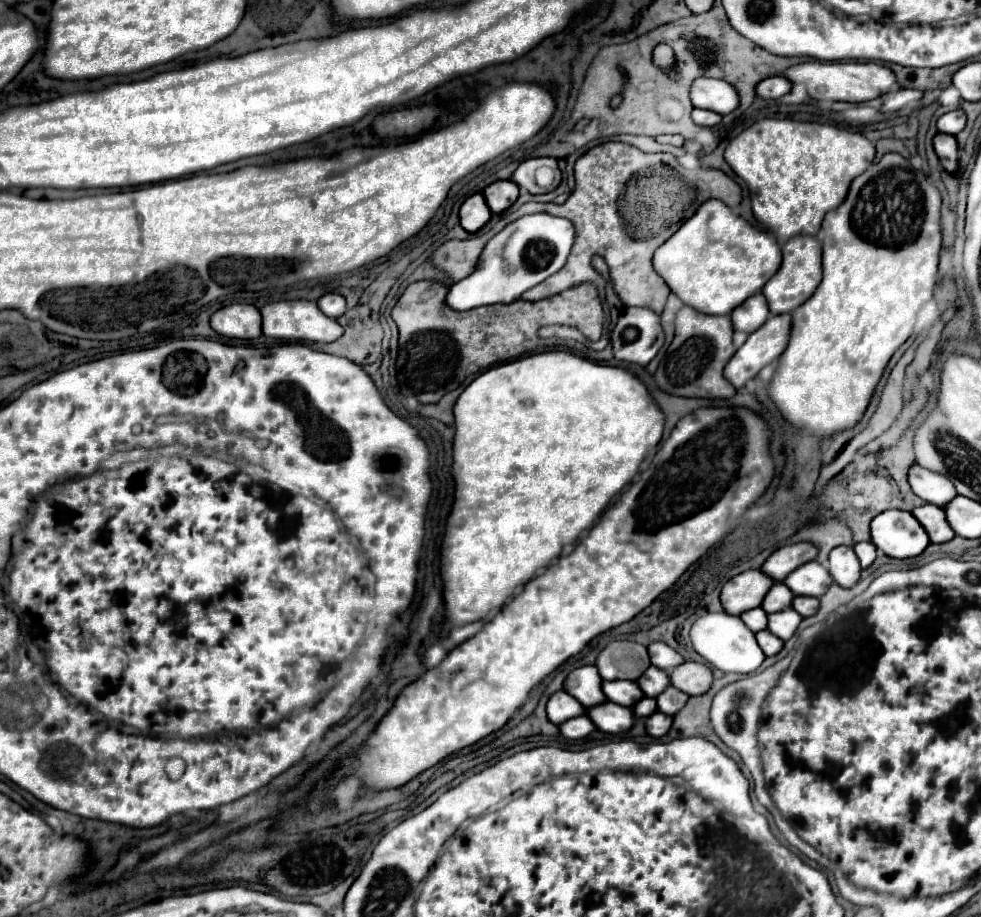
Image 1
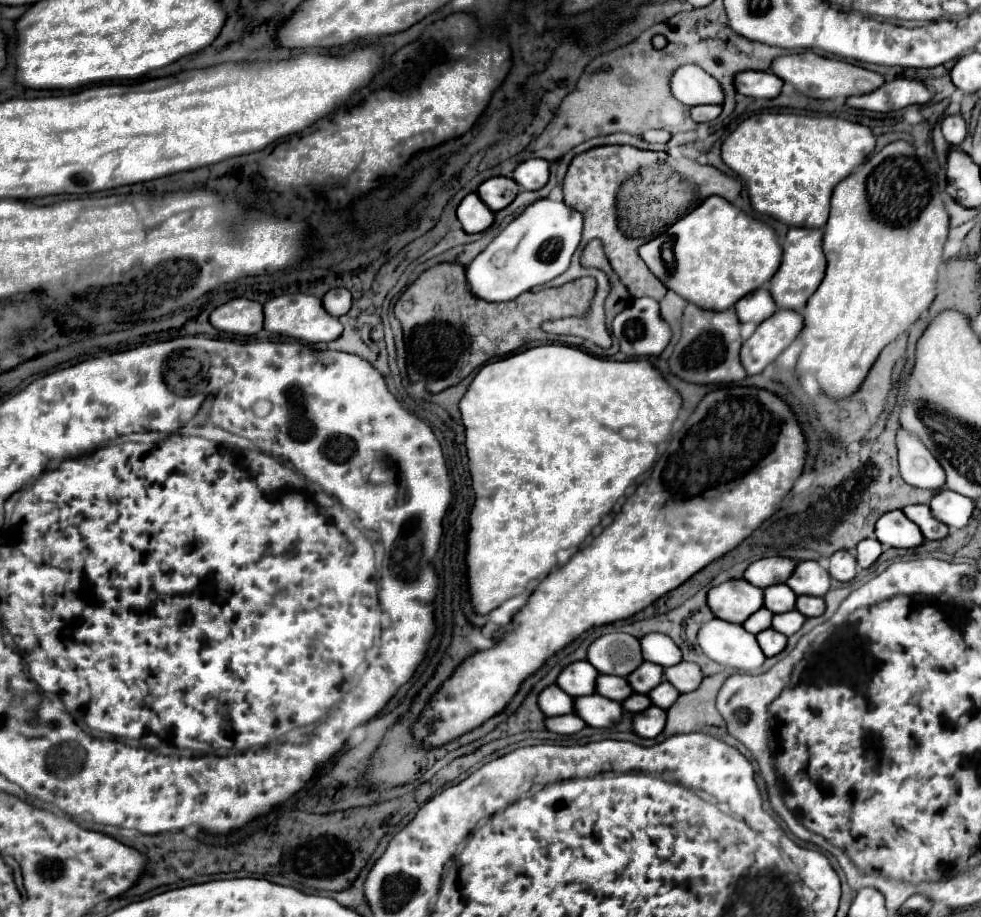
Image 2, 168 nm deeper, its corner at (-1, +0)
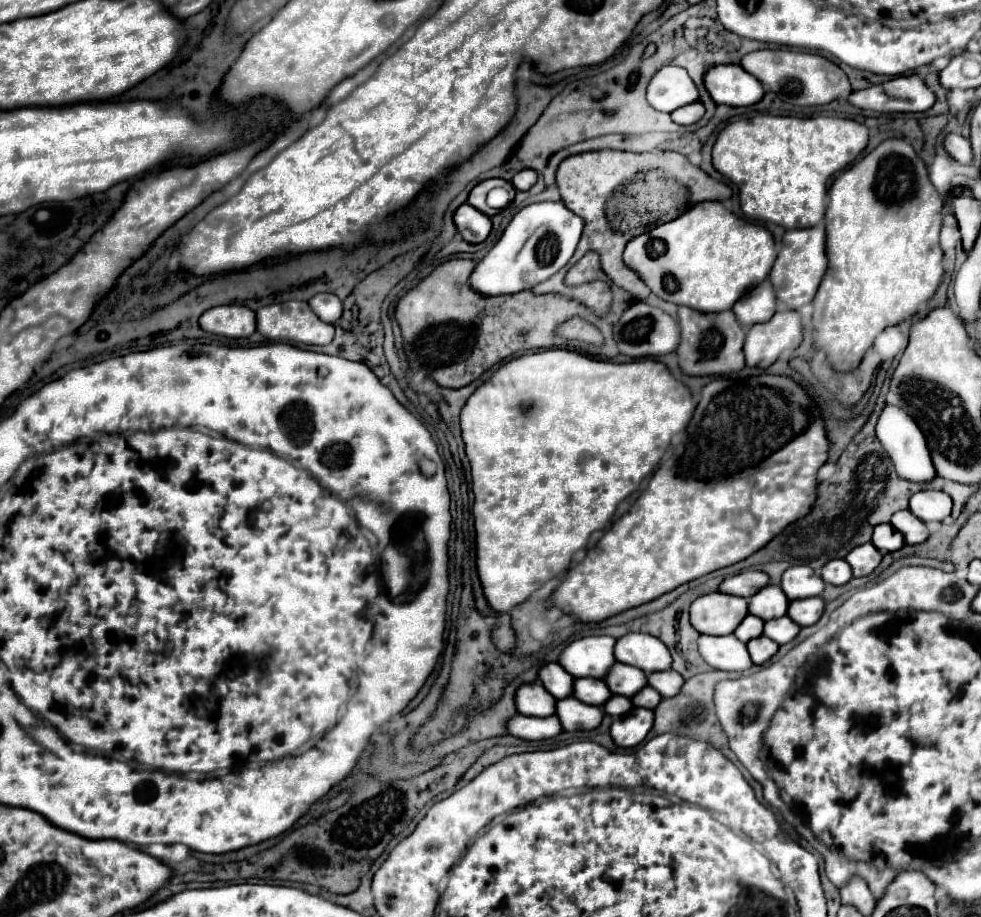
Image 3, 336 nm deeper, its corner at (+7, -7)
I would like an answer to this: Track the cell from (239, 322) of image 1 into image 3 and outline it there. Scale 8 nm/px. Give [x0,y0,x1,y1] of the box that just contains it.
[199,305,255,339]

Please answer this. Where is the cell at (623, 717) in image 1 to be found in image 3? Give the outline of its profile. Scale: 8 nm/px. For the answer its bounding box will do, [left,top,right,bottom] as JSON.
[555,697,603,731]

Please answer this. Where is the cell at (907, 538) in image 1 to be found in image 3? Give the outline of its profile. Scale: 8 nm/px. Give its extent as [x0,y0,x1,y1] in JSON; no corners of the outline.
[871,523,905,553]

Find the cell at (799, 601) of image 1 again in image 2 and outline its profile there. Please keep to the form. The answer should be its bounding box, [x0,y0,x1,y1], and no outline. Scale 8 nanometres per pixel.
[795,596,825,616]

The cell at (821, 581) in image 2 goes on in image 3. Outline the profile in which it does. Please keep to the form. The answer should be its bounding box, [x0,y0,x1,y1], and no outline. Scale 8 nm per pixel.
[781,565,825,601]

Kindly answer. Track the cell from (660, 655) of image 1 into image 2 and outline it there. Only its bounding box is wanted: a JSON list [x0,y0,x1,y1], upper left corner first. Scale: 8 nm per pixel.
[641,634,681,668]

